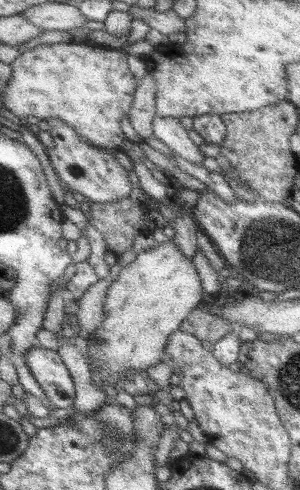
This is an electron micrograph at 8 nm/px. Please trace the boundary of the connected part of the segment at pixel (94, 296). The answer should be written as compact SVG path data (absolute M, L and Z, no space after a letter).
M111 278L100 280L93 285L87 293L78 300L78 322L80 323L81 336L92 337L99 327L103 327L107 319L106 299L113 285Z

